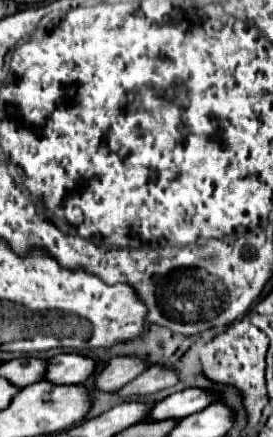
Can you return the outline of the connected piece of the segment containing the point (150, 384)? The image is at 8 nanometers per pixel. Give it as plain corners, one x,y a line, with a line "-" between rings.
153,365
151,369
141,373
137,379
127,383
123,389
119,389
117,395
121,395
121,397
149,395
149,393
161,391
165,387
173,387
173,385
177,385
177,381
179,381
179,377
177,377
177,373
173,369
165,369
161,365

